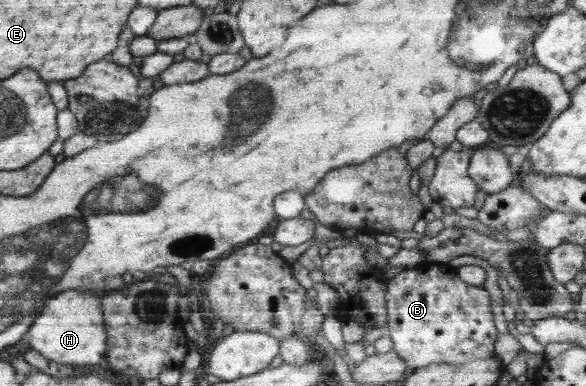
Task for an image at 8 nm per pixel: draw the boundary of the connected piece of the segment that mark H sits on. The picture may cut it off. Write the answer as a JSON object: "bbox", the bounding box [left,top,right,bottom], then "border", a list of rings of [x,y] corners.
{"bbox":[29,291,107,365],"border":[[[63,291],[47,301],[45,311],[33,321],[29,331],[29,347],[47,359],[71,365],[95,365],[106,355],[107,334],[101,303],[89,291]]]}

